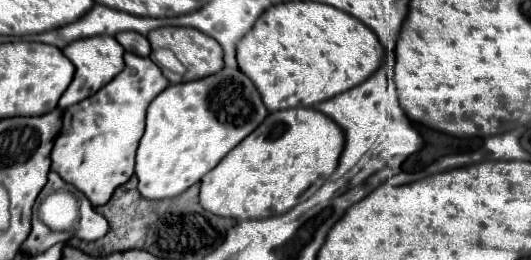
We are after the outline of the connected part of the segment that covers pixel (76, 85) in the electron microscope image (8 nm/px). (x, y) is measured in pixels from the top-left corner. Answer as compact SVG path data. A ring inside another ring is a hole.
M93 36L93 38L85 38L85 40L75 40L73 44L67 44L63 48L63 54L73 62L75 66L75 78L69 84L69 88L65 90L65 94L59 100L59 108L67 108L73 106L89 96L93 96L93 92L97 92L99 88L103 88L109 80L113 80L113 76L117 76L123 68L123 54L125 48L113 38L113 36Z

